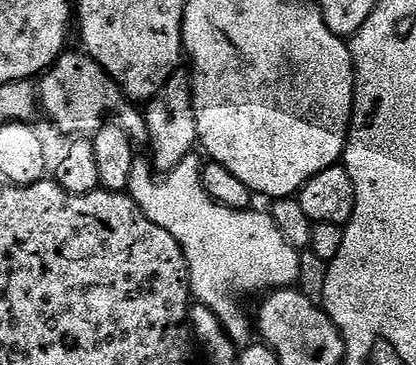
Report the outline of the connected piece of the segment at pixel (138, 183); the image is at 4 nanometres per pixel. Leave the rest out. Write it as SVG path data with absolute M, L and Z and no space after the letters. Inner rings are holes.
M141 154L134 155L128 195L133 197L134 202L143 210L143 214L148 220L155 222L155 226L167 230L167 234L171 234L171 238L175 238L175 242L179 242L189 267L189 290L192 299L196 303L210 308L219 318L229 339L238 349L243 349L254 343L255 332L250 317L248 320L244 310L241 309L241 296L294 287L301 274L302 255L287 242L287 238L283 236L268 211L246 210L240 212L223 206L209 197L203 190L203 178L201 177L203 160L200 155L198 156L191 154L187 158L183 158L183 162L179 162L179 166L175 166L175 170L160 176L146 157L144 160Z

